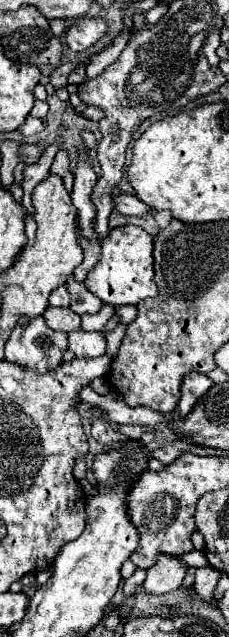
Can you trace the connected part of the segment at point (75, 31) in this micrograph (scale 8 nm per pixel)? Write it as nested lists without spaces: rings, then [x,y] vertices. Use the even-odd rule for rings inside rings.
[[[81,17],[67,31],[67,45],[71,51],[83,51],[95,45],[107,31],[107,25],[101,17]]]

